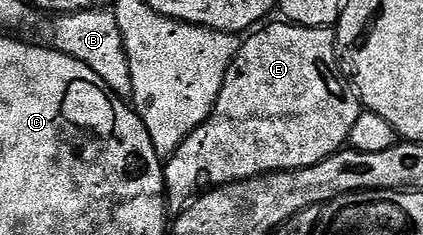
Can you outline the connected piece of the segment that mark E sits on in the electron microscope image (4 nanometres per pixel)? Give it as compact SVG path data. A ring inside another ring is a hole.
M284 20L276 21L270 21L264 28L254 29L242 41L231 68L227 68L227 76L223 80L223 88L215 100L215 108L211 112L211 116L207 116L207 120L203 124L199 124L199 128L195 128L195 132L191 132L191 136L187 136L187 140L183 140L183 144L179 144L179 148L174 154L168 155L164 168L165 192L167 206L170 211L180 212L184 210L192 199L202 193L203 188L226 186L228 182L242 182L248 178L260 178L263 174L275 174L282 170L302 170L308 166L319 164L324 158L330 158L332 154L336 154L348 143L351 128L355 125L355 120L359 120L359 116L363 113L363 107L360 101L351 93L350 87L346 83L346 87L341 83L339 51L334 31L329 28L294 26Z

